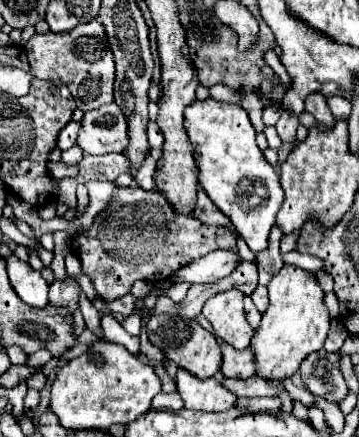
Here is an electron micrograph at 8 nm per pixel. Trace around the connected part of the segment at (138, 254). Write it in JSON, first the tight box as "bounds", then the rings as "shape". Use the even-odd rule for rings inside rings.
{"bounds":[73,188,235,302],"shape":[[[119,188],[117,194],[111,198],[109,206],[95,218],[91,230],[81,232],[73,238],[73,250],[79,250],[83,274],[87,274],[93,280],[97,294],[107,302],[125,296],[135,280],[145,280],[145,282],[167,280],[173,272],[177,272],[187,262],[205,256],[211,250],[231,248],[231,246],[235,246],[233,230],[201,224],[193,216],[177,214],[169,204],[159,206],[155,200],[155,192],[147,192],[143,188]]]}

